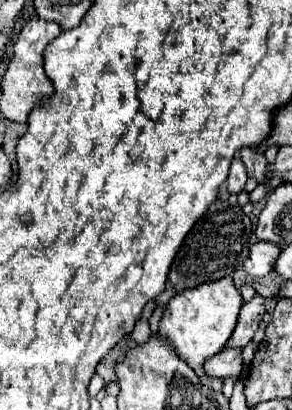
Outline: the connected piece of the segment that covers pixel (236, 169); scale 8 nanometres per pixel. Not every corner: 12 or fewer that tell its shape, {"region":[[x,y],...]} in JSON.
{"region":[[240,158],[232,160],[228,192],[240,194],[248,180]]}

